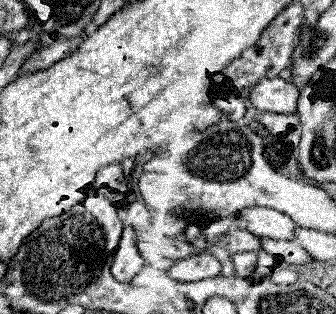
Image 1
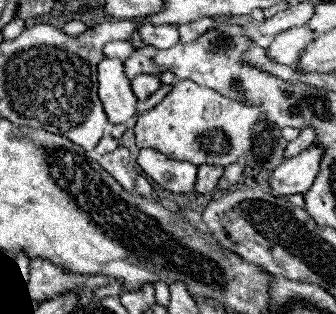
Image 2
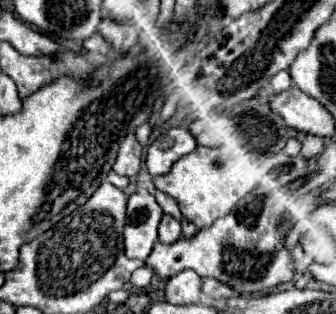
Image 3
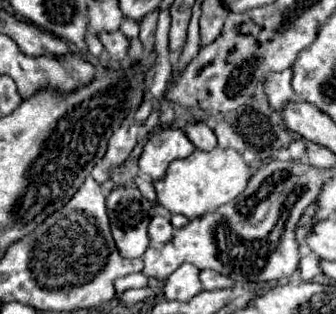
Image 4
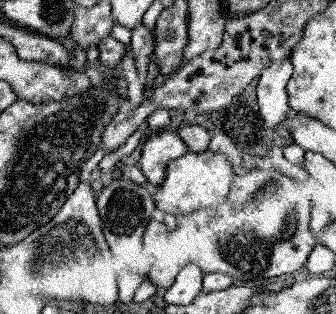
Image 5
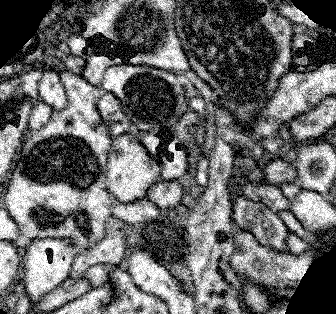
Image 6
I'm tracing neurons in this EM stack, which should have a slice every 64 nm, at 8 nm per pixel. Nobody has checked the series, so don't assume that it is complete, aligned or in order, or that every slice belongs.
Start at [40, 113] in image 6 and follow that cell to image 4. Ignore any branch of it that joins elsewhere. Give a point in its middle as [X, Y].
[209, 279]

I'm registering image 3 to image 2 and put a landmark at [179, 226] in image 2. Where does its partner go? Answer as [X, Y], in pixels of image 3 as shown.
[167, 96]

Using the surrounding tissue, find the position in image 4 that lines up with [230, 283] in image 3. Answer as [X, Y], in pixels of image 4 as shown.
[228, 271]

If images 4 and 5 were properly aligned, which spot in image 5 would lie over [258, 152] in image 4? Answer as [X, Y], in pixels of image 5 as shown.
[252, 155]

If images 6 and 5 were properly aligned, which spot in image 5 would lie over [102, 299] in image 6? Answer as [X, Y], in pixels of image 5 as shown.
[316, 137]

